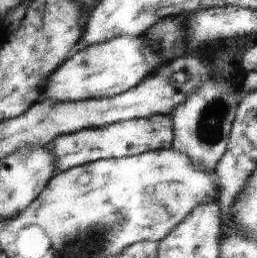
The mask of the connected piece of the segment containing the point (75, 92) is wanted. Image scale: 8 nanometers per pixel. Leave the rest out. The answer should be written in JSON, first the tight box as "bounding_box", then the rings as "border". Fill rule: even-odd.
{"bounding_box":[42,17,182,102],"border":[[[178,17],[160,20],[152,30],[138,37],[119,37],[106,43],[84,47],[76,55],[52,73],[44,84],[42,96],[58,102],[66,100],[86,100],[99,97],[114,97],[126,90],[135,88],[155,69],[170,58],[180,56],[182,20]]]}

